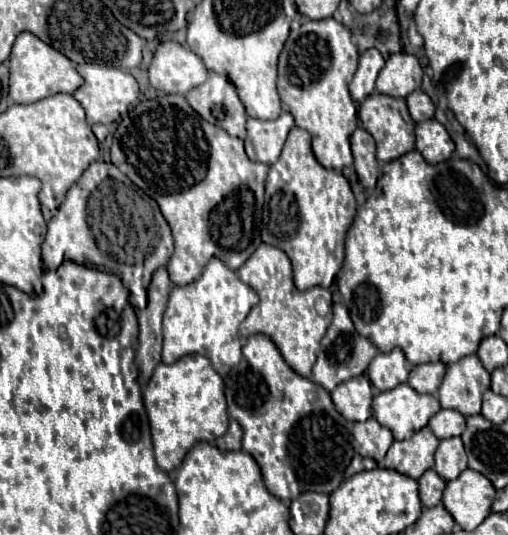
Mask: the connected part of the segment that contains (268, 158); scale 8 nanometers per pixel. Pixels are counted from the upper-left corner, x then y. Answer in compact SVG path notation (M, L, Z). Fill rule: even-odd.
M282 113L278 119L262 121L262 119L248 119L246 129L246 153L252 161L260 161L266 165L276 163L280 151L286 143L288 131L294 127L294 117L290 113Z

